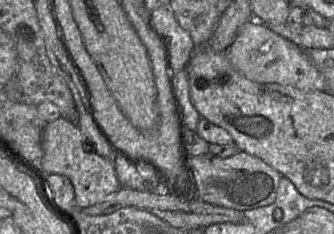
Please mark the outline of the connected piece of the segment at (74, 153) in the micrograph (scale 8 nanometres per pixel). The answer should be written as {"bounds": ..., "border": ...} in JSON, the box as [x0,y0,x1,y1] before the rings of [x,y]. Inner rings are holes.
{"bounds":[40,117,121,209],"border":[[[63,117],[48,122],[43,129],[41,146],[43,158],[40,167],[47,174],[63,175],[71,181],[77,208],[84,209],[99,203],[121,188],[114,158],[105,158],[95,153],[93,145],[89,143],[77,123]]]}

